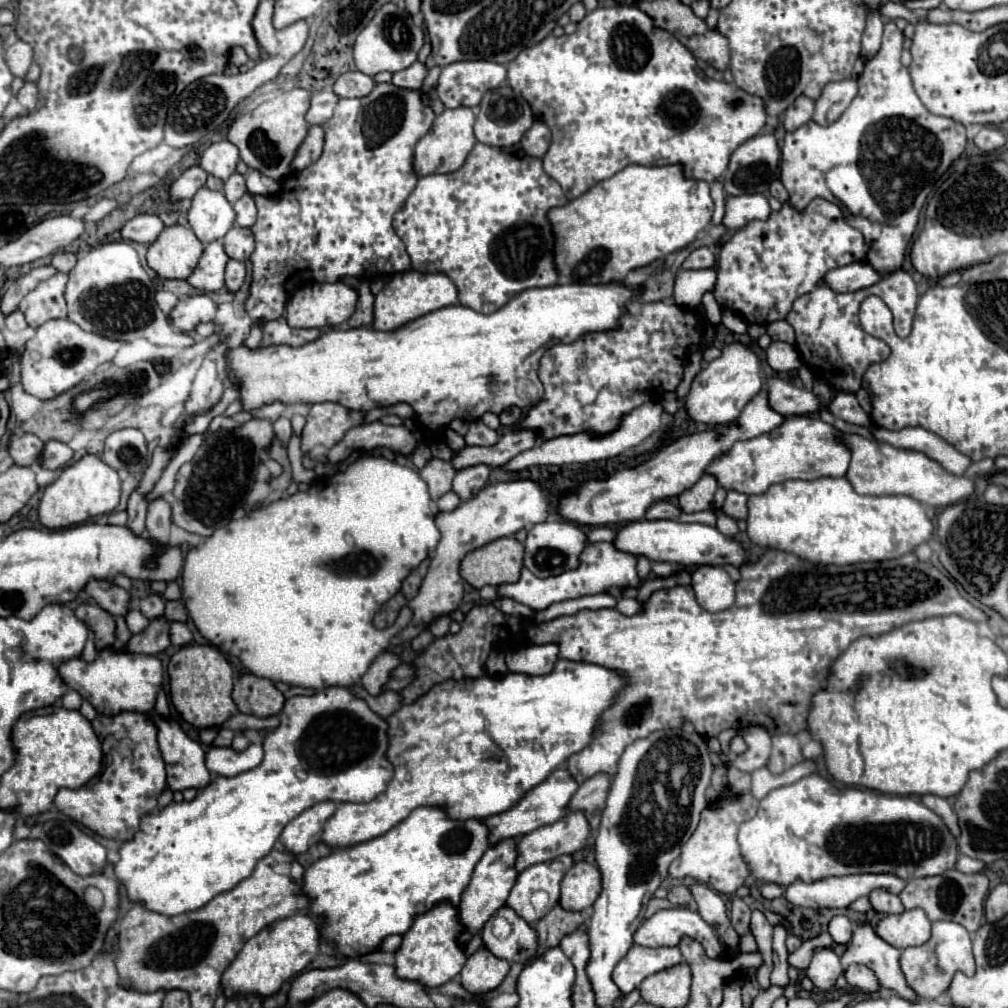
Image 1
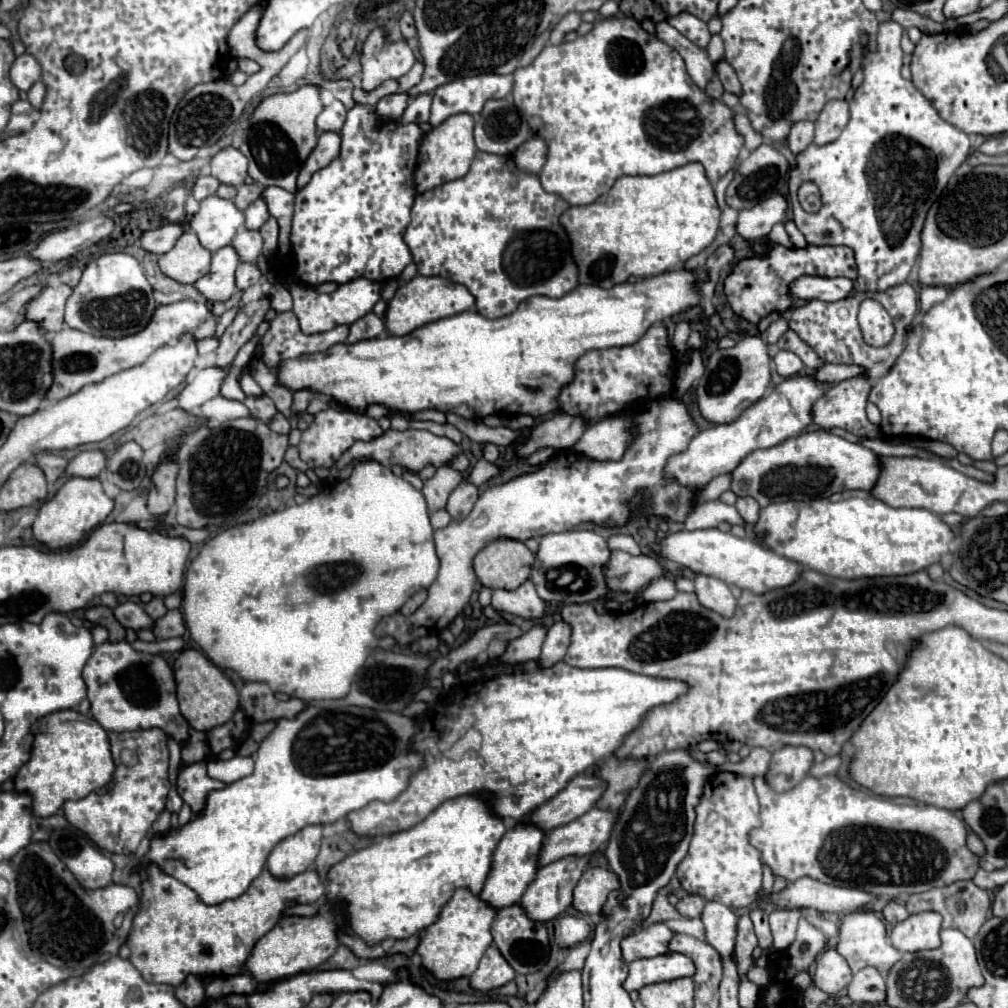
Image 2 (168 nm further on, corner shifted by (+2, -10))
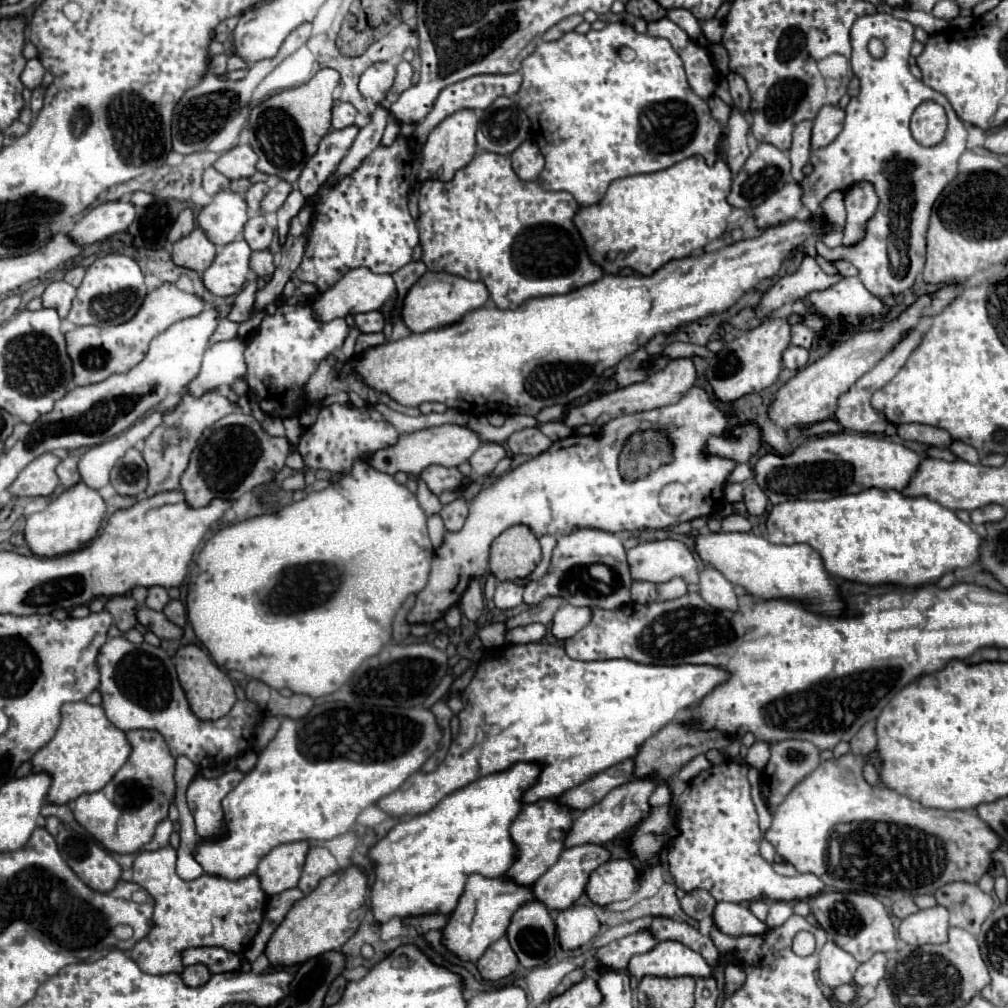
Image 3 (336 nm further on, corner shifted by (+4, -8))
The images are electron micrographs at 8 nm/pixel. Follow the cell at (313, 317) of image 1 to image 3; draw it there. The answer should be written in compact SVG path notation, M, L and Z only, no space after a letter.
M354 268L338 284L320 294L318 300L312 302L310 306L314 308L314 312L318 312L318 320L334 320L334 318L344 318L346 314L378 310L394 294L396 294L396 284L392 280L392 274L374 274L370 268Z

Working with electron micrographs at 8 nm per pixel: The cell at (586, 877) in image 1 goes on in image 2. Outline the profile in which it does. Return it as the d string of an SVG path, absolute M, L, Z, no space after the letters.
M588 868L574 888L572 908L582 914L600 914L608 892L618 888L618 878L608 868Z

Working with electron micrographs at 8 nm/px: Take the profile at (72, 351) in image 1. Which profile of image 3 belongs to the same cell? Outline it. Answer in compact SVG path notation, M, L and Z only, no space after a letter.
M164 282L162 286L146 294L142 306L128 322L118 324L118 326L106 326L106 328L78 326L76 330L66 334L68 352L74 364L74 384L88 386L94 382L102 382L112 374L128 372L146 356L148 344L154 336L170 328L174 322L200 314L204 308L206 308L206 302L200 296L182 292L174 284Z

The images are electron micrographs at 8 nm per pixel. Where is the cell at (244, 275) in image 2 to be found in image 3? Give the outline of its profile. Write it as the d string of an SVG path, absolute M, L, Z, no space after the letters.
M256 250L256 252L252 254L250 266L252 266L252 270L254 270L260 278L272 276L274 270L276 270L276 266L274 266L274 254L272 254L270 250Z

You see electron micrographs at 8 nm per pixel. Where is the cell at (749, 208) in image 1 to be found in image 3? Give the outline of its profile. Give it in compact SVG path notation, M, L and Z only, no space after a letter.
M798 182L786 184L786 188L778 190L774 196L764 200L754 212L756 212L756 226L768 228L774 224L780 224L782 220L790 220L796 216L796 212L802 208L802 186Z

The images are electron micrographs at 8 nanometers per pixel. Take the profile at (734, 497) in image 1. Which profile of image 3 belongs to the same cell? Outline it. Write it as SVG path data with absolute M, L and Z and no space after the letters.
M750 480L750 482L744 484L744 502L746 502L748 512L754 514L754 516L758 516L758 514L764 514L766 504L768 504L768 498L760 490L760 486L754 480Z

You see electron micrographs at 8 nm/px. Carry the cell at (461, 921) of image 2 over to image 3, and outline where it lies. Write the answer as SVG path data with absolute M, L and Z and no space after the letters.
M470 874L466 882L466 890L452 912L450 922L444 928L444 944L456 952L462 960L476 962L482 952L498 938L506 934L506 928L514 916L514 912L532 902L534 894L530 886L520 886L512 878L500 876L500 878L486 878L482 874Z

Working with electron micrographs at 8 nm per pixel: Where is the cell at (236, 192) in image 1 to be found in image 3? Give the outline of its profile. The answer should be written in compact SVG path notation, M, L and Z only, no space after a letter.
M258 182L258 184L254 184L254 186L244 194L244 200L246 200L246 204L248 204L248 208L250 208L252 212L260 212L260 202L262 202L262 198L264 198L264 194L266 194L268 190L270 190L270 188L268 188L266 182Z

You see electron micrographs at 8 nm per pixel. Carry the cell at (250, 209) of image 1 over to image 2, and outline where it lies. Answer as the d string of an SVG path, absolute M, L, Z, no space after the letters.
M264 200L252 202L252 204L244 210L244 216L246 216L246 228L248 228L248 230L258 230L258 228L270 218Z

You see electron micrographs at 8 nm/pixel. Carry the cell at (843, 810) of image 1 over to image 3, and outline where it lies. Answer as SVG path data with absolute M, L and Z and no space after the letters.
M874 750L868 756L848 752L840 758L822 762L776 808L772 826L764 838L798 872L812 872L828 888L838 892L918 896L932 894L950 882L978 884L978 880L990 870L992 852L1000 848L1002 838L974 810L934 810L886 788L882 782L870 786L862 776L862 766L866 760L876 758L878 752Z

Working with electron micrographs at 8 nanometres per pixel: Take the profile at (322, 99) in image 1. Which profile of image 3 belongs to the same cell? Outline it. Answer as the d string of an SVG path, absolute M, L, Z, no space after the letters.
M336 104L334 106L334 112L332 112L332 128L346 128L346 126L352 126L354 124L354 118L356 118L356 108L352 104Z

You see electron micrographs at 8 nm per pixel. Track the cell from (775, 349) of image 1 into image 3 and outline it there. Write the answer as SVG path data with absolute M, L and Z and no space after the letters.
M790 346L782 356L784 366L790 370L804 368L808 364L808 358L810 358L810 352L806 348L800 348L800 346Z

